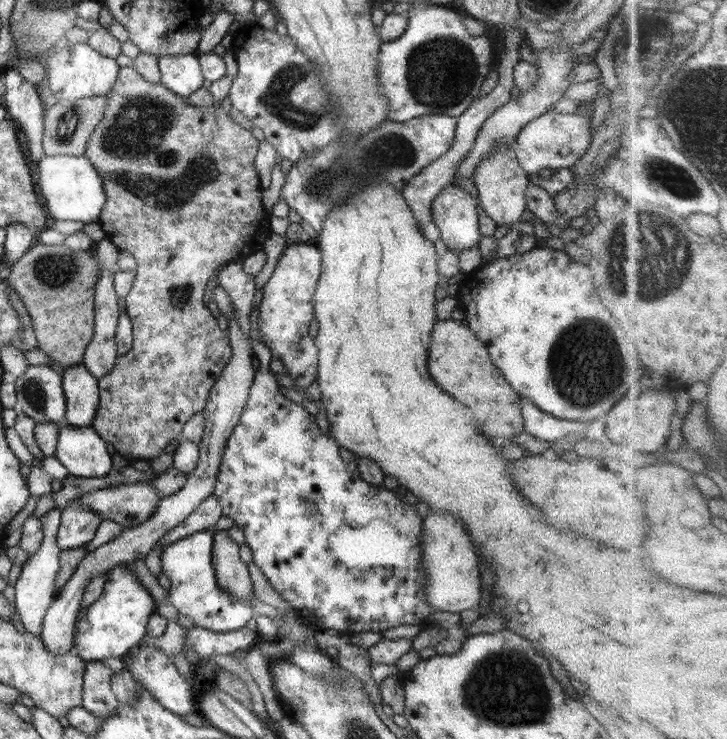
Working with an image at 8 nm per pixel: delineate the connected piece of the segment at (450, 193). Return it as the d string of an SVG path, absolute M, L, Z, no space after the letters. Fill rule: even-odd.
M450 185L445 186L432 202L432 222L439 228L441 239L453 256L482 245L476 208L479 201L476 199L458 185Z

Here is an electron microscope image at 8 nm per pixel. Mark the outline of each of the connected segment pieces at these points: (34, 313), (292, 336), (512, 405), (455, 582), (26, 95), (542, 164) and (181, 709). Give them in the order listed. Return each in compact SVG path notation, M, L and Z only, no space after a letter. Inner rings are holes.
M38 241L24 256L18 259L10 268L10 276L6 282L10 283L14 292L20 297L26 312L32 321L37 348L45 352L50 358L64 368L82 363L88 343L94 336L95 327L95 291L101 268L99 259L95 257L93 249L74 249L62 244L44 244Z
M311 242L287 245L274 273L262 289L263 297L258 309L262 343L270 349L272 358L282 361L287 370L284 380L296 388L306 388L317 380L318 347L308 335L308 327L315 317L313 294L322 274L321 256L320 249Z
M453 319L436 321L432 329L432 342L428 348L428 372L434 378L434 382L458 402L472 408L476 428L483 430L487 437L497 437L499 441L512 439L513 436L522 433L524 430L524 419L520 410L520 395L510 386L510 383L502 376L498 367L490 358L488 347L476 334L460 321Z
M428 511L423 519L420 537L427 572L425 593L435 610L462 612L477 610L482 596L482 579L477 550L464 523L448 511Z
M13 65L2 71L6 92L1 105L7 112L7 118L15 122L19 132L24 132L28 160L38 164L45 156L42 138L46 107L39 95L41 90L22 77Z
M581 111L575 113L546 112L532 119L518 133L514 143L514 152L522 170L527 174L535 174L542 169L571 168L590 147L592 135L590 122Z
M142 646L138 652L128 653L126 656L130 658L124 658L124 663L128 665L128 672L132 674L135 682L142 689L146 689L164 709L180 716L198 712L198 700L192 693L191 680L186 680L178 672L172 658L162 650L158 650L154 646Z

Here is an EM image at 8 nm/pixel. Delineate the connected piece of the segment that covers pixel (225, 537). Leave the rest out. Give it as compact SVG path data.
M213 530L212 562L219 585L233 597L251 604L252 581L247 564L240 559L239 544L227 530Z

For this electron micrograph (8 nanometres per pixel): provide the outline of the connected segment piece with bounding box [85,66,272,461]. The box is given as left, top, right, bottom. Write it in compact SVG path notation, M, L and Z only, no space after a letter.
M128 66L119 70L114 86L106 96L109 101L103 119L92 131L85 152L86 158L98 170L107 196L97 223L108 238L119 247L119 250L126 250L133 254L137 260L137 268L132 289L125 296L126 313L133 326L133 345L126 354L117 358L115 367L110 374L98 379L99 407L91 427L107 442L114 453L132 461L143 458L150 461L153 457L160 456L169 442L180 438L184 424L192 416L204 410L212 385L219 378L222 369L229 363L233 353L226 331L220 329L217 319L204 305L206 285L212 278L214 270L219 266L243 260L249 254L264 249L264 242L270 232L269 221L272 215L262 205L262 189L256 167L254 167L259 141L252 135L251 130L234 122L230 114L226 113L222 107L218 109L210 107L210 109L202 111L202 109L190 105L186 101L187 97L178 96L161 82L158 84L148 82L134 67Z

